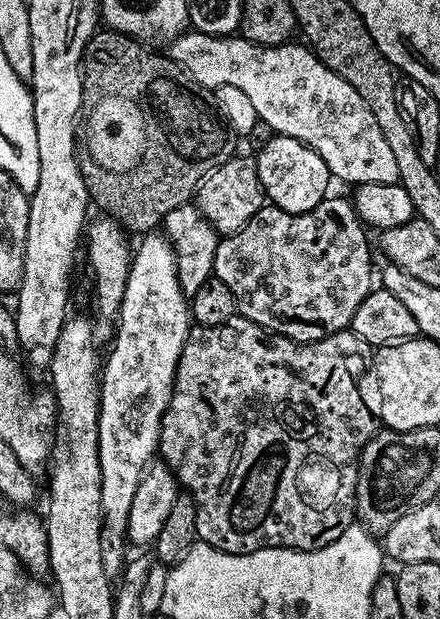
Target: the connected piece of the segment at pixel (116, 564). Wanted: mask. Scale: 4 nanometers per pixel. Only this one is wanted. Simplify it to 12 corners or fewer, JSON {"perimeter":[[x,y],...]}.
{"perimeter":[[165,233],[136,246],[98,399],[100,558],[159,453],[192,327]]}

